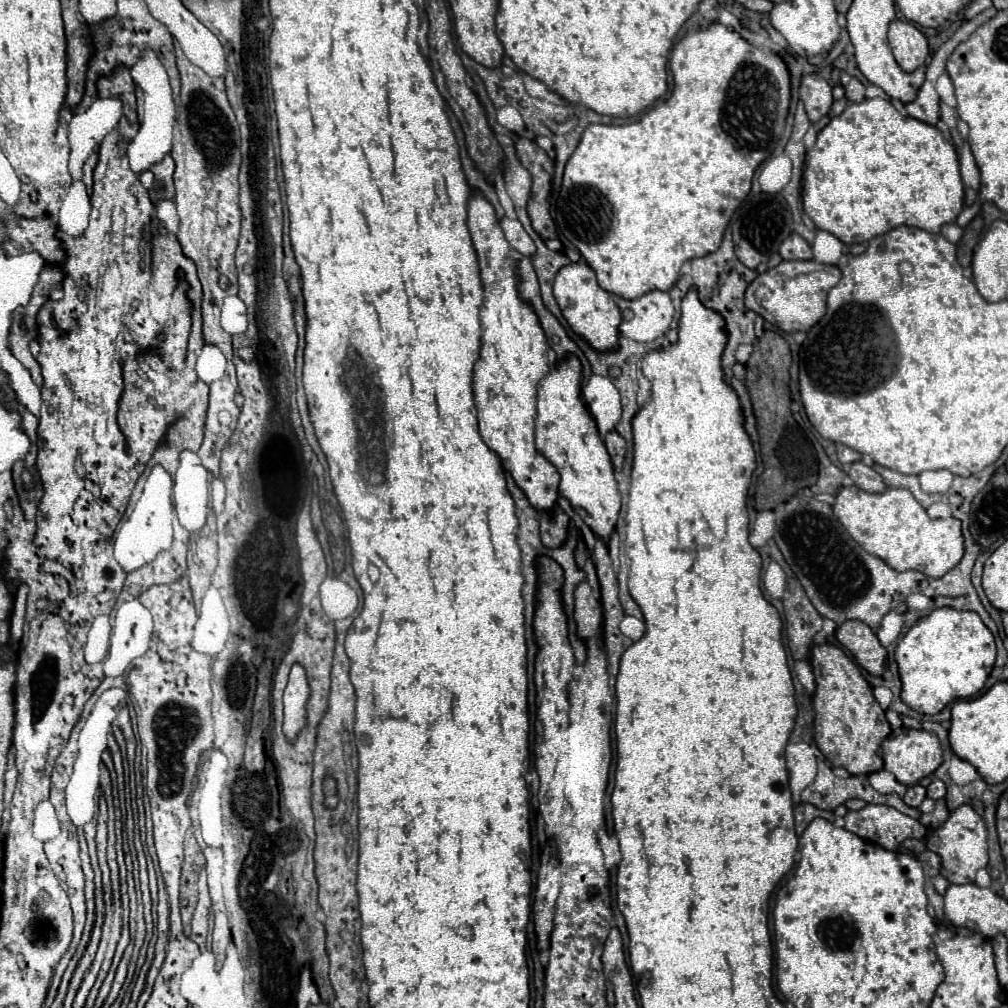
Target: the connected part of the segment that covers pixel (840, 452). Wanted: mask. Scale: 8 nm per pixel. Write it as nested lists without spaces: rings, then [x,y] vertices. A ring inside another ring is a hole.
[[[837,445],[837,457],[839,457],[839,461],[843,463],[843,465],[849,465],[849,463],[855,463],[855,461],[859,461],[861,459],[861,453],[857,453],[857,451],[853,451],[853,449],[849,449],[849,447],[845,447],[845,445]]]

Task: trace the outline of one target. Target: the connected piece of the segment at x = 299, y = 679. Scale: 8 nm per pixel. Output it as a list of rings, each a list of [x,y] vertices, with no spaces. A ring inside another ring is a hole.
[[[295,663],[289,673],[287,687],[283,691],[283,733],[289,743],[297,739],[301,729],[307,727],[307,701],[309,701],[311,689],[307,681],[307,673],[303,665]]]

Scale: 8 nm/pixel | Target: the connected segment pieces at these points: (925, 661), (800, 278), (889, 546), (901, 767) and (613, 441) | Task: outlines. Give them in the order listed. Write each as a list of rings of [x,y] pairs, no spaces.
[[[951,607],[933,609],[895,647],[895,661],[903,683],[901,699],[917,713],[935,715],[947,703],[979,693],[995,665],[995,657],[995,637],[975,611],[957,611]]]
[[[781,261],[777,267],[759,273],[745,291],[745,307],[761,315],[781,331],[809,331],[825,315],[827,291],[839,281],[839,269],[835,265],[823,265],[817,261]]]
[[[855,485],[841,487],[835,495],[833,513],[867,553],[881,557],[895,571],[915,569],[927,577],[943,577],[965,553],[961,521],[955,517],[931,519],[907,489],[867,493]]]
[[[901,727],[897,731],[893,731],[883,743],[881,743],[881,749],[883,749],[883,769],[893,773],[895,779],[903,785],[915,785],[919,783],[923,777],[929,777],[943,761],[943,751],[941,751],[941,745],[939,745],[939,739],[937,735],[933,733],[927,733],[927,731],[917,731],[917,729],[907,729],[907,727]]]
[[[611,431],[605,435],[605,445],[607,445],[607,451],[611,455],[611,461],[613,461],[613,467],[617,471],[621,471],[621,465],[623,465],[623,457],[625,457],[625,439],[617,433],[617,431]]]

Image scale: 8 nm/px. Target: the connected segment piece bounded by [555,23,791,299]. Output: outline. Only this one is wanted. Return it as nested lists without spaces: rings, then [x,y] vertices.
[[[713,23],[707,31],[699,29],[695,33],[685,35],[673,47],[673,53],[669,59],[669,69],[673,75],[671,95],[665,101],[656,104],[653,109],[649,109],[639,121],[633,121],[627,125],[589,125],[583,131],[577,149],[573,151],[573,155],[569,157],[569,161],[565,165],[563,185],[561,185],[561,193],[557,199],[557,217],[555,219],[557,219],[559,231],[565,235],[567,241],[571,241],[579,249],[583,259],[593,267],[593,271],[597,273],[599,287],[617,295],[617,297],[623,297],[623,299],[637,299],[637,297],[645,295],[647,291],[655,291],[655,289],[669,291],[675,285],[675,281],[679,279],[681,265],[687,259],[703,257],[719,247],[731,215],[735,213],[735,209],[741,205],[741,201],[747,197],[747,193],[751,189],[751,179],[753,179],[755,169],[767,157],[771,157],[771,153],[777,145],[777,139],[781,137],[785,119],[787,119],[791,91],[789,91],[789,71],[787,71],[783,59],[771,51],[763,53],[761,49],[749,45],[739,33],[729,31],[721,23]]]

